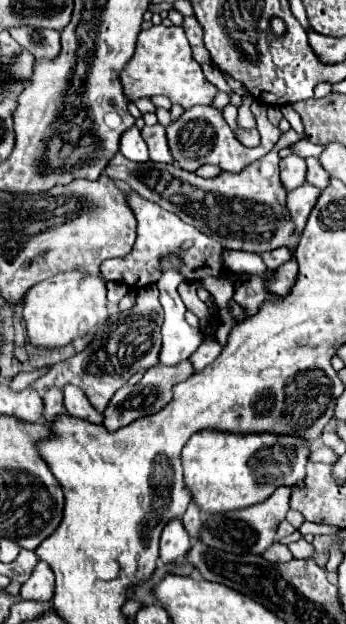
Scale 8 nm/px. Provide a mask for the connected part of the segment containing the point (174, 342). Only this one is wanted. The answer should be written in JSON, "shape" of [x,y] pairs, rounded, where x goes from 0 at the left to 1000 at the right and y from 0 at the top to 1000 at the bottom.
{"shape":[[[471,417],[471,442],[465,449],[454,452],[454,462],[460,462],[460,481],[465,481],[465,490],[477,497],[477,516],[471,516],[471,561],[465,561],[465,571],[460,571],[460,580],[465,583],[517,583],[517,577],[540,577],[587,548],[587,532],[575,526],[558,526],[535,516],[535,487],[529,481],[517,478],[517,468],[512,468],[512,458],[529,452],[529,442],[517,442],[517,436],[506,433],[506,426],[517,423],[517,417]]]}

